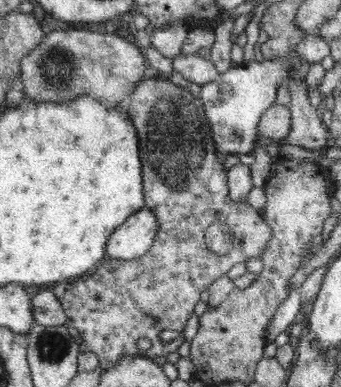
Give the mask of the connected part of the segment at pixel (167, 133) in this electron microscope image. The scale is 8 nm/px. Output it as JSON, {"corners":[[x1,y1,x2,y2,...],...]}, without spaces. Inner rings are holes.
{"corners":[[150,73,136,84,135,90,124,102,133,121,137,136,141,140,141,162,143,162,143,197,149,210,154,212,158,229,152,248,139,259,118,260,105,259,84,277,72,280,67,284,61,307,68,316,68,324,77,328,80,339,89,351,95,353,103,370,114,367,121,358,131,356,165,356,179,350,179,344,162,343,159,333,162,330,177,330,184,333,187,318,194,313,201,292,207,290,209,284,239,264,250,258,259,259,267,247,271,227,246,200,235,201,229,196,226,188,227,171,223,169,225,158,219,159,215,153,215,143,211,137,211,125,205,115,203,102,181,85,171,80,159,80],[211,224,225,224,233,232,233,248,229,254,217,256,205,244,205,230],[147,338,151,347,142,351,137,342]]}

